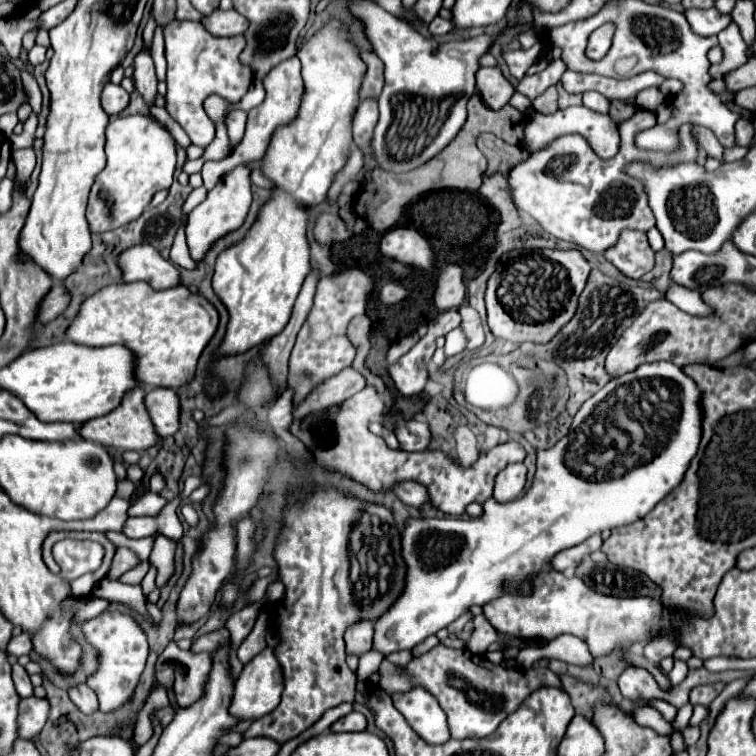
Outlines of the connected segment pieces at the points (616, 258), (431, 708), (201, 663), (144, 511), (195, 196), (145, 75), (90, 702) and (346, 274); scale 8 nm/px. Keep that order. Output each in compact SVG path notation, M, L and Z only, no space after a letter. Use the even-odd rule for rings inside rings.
M623 231L619 243L607 249L605 257L627 277L639 279L655 267L655 253L641 231Z
M417 687L407 693L395 695L395 707L413 727L413 731L427 743L445 743L449 739L449 729L445 713L439 707L437 699L425 689Z
M169 643L159 661L171 663L171 659L175 663L175 685L173 685L175 699L179 707L187 707L193 701L197 701L203 693L203 685L211 669L211 657L209 653L181 651L175 643ZM181 653L187 653L187 659L183 659Z
M148 492L139 499L131 509L128 509L129 517L136 516L156 516L168 503L158 493Z
M197 187L197 189L193 189L193 193L187 197L185 207L183 207L183 223L186 222L187 213L189 213L195 205L199 205L199 203L205 199L205 195L207 195L207 189L205 189L205 187Z
M141 51L135 57L135 87L137 91L143 95L145 105L153 107L155 105L155 97L157 97L157 77L155 77L155 67L153 67L153 59L147 51Z
M79 683L75 687L69 687L69 697L71 701L83 711L83 713L93 713L97 709L97 697L95 693L87 687L87 683Z
M347 267L335 275L327 275L319 281L313 309L303 323L297 343L293 347L289 359L289 389L293 389L293 405L297 407L307 399L313 389L317 389L323 381L337 375L345 367L349 367L355 359L355 347L347 337L347 325L353 317L365 313L367 299L375 291L375 279L361 269Z

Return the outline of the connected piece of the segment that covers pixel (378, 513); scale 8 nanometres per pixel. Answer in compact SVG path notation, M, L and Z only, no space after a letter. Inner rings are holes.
M317 489L303 495L301 501L291 501L291 507L285 511L285 529L279 537L275 559L279 563L281 581L287 589L285 599L277 609L277 617L271 623L271 629L281 637L275 655L283 667L285 691L273 713L257 719L245 731L245 737L263 735L285 743L309 729L327 709L345 701L353 703L357 675L345 663L343 633L353 621L377 619L393 605L403 591L405 563L401 559L401 539L391 511L381 505L345 497L335 489Z

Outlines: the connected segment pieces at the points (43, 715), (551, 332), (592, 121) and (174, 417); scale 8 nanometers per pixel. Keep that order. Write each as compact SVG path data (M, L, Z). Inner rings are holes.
M27 697L19 703L19 735L21 739L31 739L41 733L47 717L49 717L49 701L47 697Z
M535 249L535 251L511 251L501 259L501 267L491 275L485 291L485 303L487 303L487 323L495 337L507 339L515 345L521 343L545 343L559 333L571 321L577 313L579 297L587 285L587 277L591 273L591 265L581 255L581 251L559 251L559 249Z
M567 107L567 109L561 109L553 115L541 115L541 113L531 113L529 115L529 121L527 121L527 127L525 127L525 149L529 153L537 153L539 149L547 149L547 145L551 145L551 141L555 141L557 137L561 135L569 135L569 133L581 133L589 139L591 147L595 149L595 153L599 157L613 157L619 149L619 133L617 133L617 127L615 123L611 121L609 115L603 115L603 113L597 113L597 111L591 111L587 107Z
M153 387L145 395L147 411L151 413L151 421L159 437L169 437L177 433L179 417L181 417L181 401L175 389Z

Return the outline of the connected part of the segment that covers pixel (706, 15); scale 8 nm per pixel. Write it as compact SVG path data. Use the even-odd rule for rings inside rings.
M685 9L685 17L691 29L703 37L717 35L731 23L731 17L721 15L717 9Z

